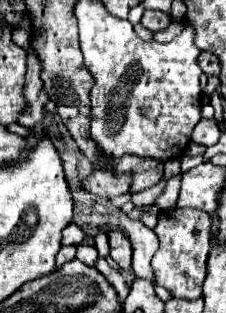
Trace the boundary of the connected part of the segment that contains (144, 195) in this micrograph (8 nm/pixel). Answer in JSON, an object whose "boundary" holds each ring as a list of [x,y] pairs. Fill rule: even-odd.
{"boundary":[[[159,181],[157,185],[153,185],[151,189],[145,189],[145,191],[141,191],[141,193],[133,193],[133,203],[135,205],[151,205],[151,203],[155,203],[155,199],[165,191],[165,185],[167,185],[167,181]]]}

